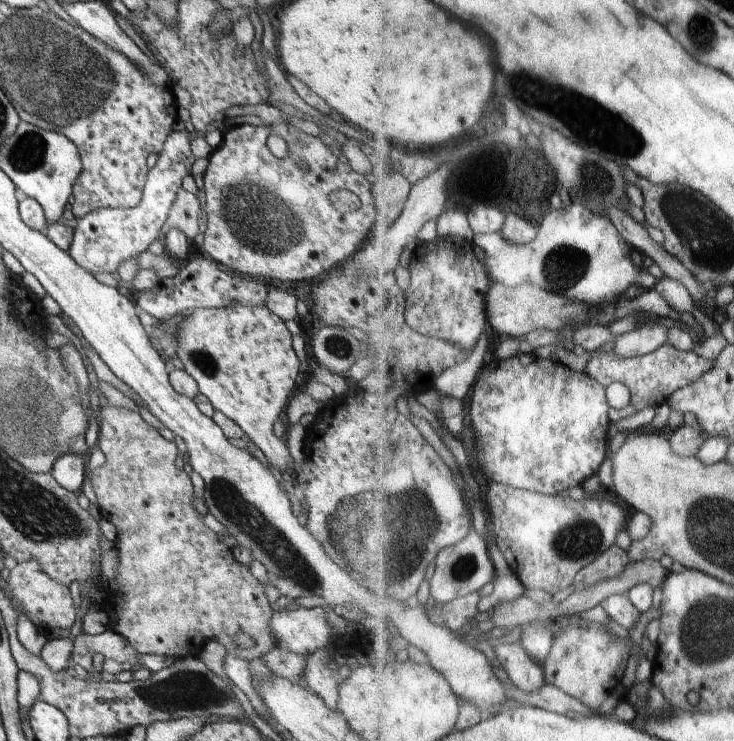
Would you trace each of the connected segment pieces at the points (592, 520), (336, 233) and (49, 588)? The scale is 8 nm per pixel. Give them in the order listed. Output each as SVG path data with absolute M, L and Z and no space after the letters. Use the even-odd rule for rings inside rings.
M490 482L487 494L488 504L490 505L490 514L492 514L492 521L494 523L494 540L497 546L500 547L501 553L505 557L506 561L512 568L514 574L520 577L520 580L529 589L545 590L550 595L558 594L564 588L568 588L575 584L578 578L578 573L582 572L584 568L588 568L591 564L594 564L605 552L608 552L615 544L619 544L620 534L622 530L629 528L628 523L628 510L624 506L620 506L618 502L614 500L609 500L608 498L602 497L590 497L588 500L580 501L574 500L572 497L568 497L567 494L564 495L547 495L534 491L520 490L519 488L507 485L502 482Z
M233 124L222 135L221 143L211 152L209 165L203 174L206 197L203 212L207 217L207 228L202 246L206 256L224 264L229 270L261 281L315 282L318 276L355 256L367 243L373 230L390 226L388 210L386 225L380 225L380 210L374 210L371 179L353 172L343 157L334 156L320 138L306 134L294 126L282 124ZM272 134L283 138L288 145L289 152L285 158L277 158L268 148L266 142ZM303 165L308 165L309 168L301 168ZM334 190L352 192L364 208L350 210L350 214L338 212L338 208L330 202L330 194Z
M36 560L17 563L10 571L5 585L10 596L22 605L32 622L36 622L40 626L48 626L52 630L56 630L56 628L68 630L76 622L76 606L74 606L74 598L70 594L70 587L58 584L50 576L46 576Z

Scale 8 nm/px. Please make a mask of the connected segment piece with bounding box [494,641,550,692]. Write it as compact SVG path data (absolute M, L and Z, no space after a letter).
M522 641L514 646L504 642L494 650L502 664L502 670L506 670L509 678L526 692L540 692L550 683L545 665L541 665L533 658Z

